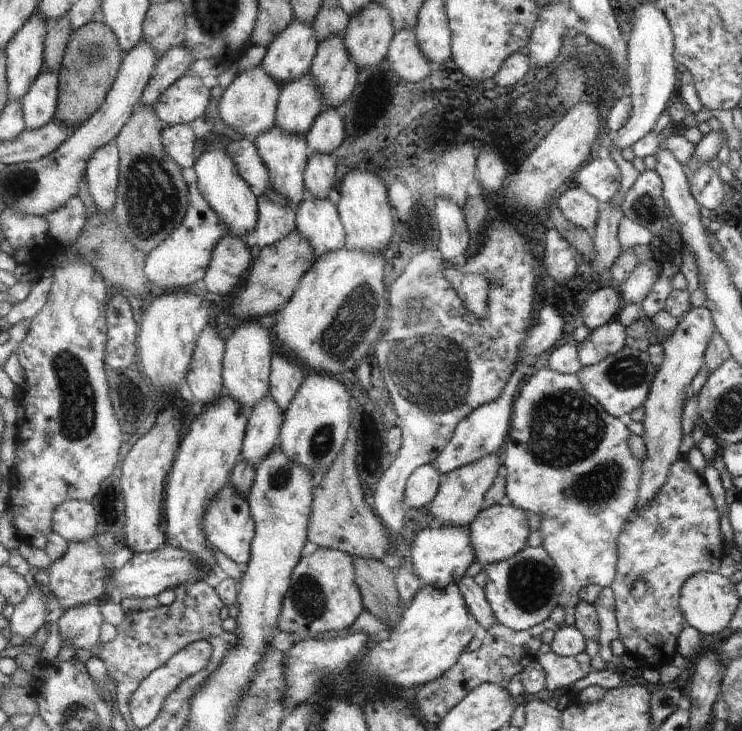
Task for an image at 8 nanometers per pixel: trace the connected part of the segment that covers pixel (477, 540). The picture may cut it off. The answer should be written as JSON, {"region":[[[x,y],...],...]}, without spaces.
{"region":[[[508,501],[484,509],[477,518],[470,524],[471,538],[475,546],[475,556],[482,566],[507,560],[521,550],[527,548],[527,538],[529,538],[529,524],[527,523],[528,513],[522,508],[510,504]]]}

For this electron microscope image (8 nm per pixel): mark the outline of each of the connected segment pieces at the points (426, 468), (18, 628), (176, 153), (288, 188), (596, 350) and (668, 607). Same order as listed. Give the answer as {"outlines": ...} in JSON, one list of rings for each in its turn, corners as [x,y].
{"outlines":[[[[432,463],[421,465],[415,470],[406,486],[405,508],[427,509],[439,492],[442,477],[439,468],[435,468]]],[[[36,585],[30,588],[25,602],[11,608],[7,616],[17,641],[27,640],[35,636],[39,628],[47,626],[47,604],[49,606],[47,596]]],[[[189,124],[166,125],[162,129],[163,146],[182,168],[194,168],[195,159],[195,132]]],[[[275,124],[269,132],[261,134],[254,143],[258,146],[259,156],[263,158],[267,170],[269,170],[269,178],[271,178],[271,190],[266,192],[269,200],[273,200],[275,204],[283,206],[283,208],[299,208],[301,202],[308,197],[306,193],[306,180],[304,173],[307,168],[310,156],[314,154],[307,140],[307,132],[303,134],[289,134],[283,128],[279,128],[279,124]]],[[[615,318],[601,328],[595,329],[583,342],[575,344],[578,348],[581,362],[584,366],[593,366],[608,356],[617,354],[627,346],[627,328]]],[[[684,456],[670,466],[667,480],[663,482],[655,498],[647,502],[643,508],[639,508],[635,518],[629,520],[623,528],[623,534],[619,536],[617,578],[611,587],[616,598],[616,618],[621,632],[619,639],[627,648],[626,654],[637,661],[641,670],[658,670],[665,664],[671,664],[676,654],[677,636],[684,626],[682,614],[677,608],[677,598],[683,582],[702,571],[715,573],[721,564],[725,543],[719,531],[719,517],[711,500],[709,488],[705,486],[703,478],[689,466]]]]}

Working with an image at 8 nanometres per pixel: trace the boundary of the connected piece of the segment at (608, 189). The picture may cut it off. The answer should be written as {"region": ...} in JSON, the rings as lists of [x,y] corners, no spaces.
{"region":[[[605,154],[590,159],[578,172],[577,185],[606,203],[621,188],[621,170],[614,160]]]}

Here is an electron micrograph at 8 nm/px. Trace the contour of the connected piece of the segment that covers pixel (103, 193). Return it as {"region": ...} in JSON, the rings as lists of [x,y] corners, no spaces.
{"region":[[[117,142],[95,151],[85,172],[92,202],[99,212],[114,210],[121,170],[121,152]]]}

